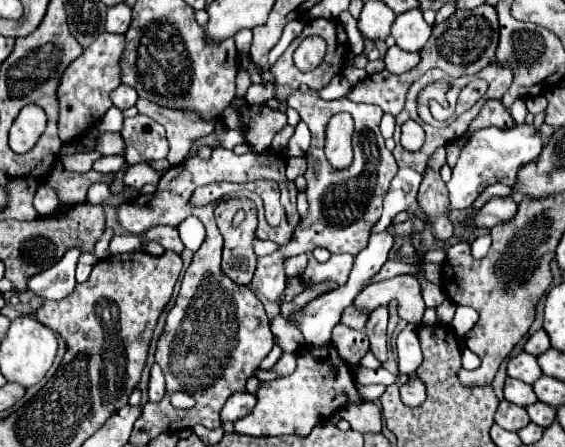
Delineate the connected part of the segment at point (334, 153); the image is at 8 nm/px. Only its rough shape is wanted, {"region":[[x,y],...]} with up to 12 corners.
{"region":[[337,113],[326,127],[325,155],[349,167],[353,117]]}

